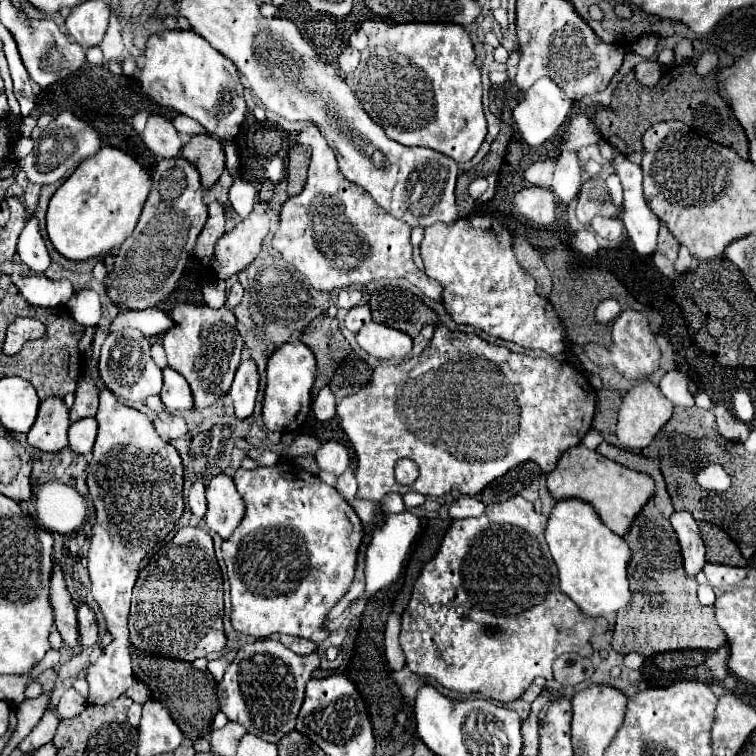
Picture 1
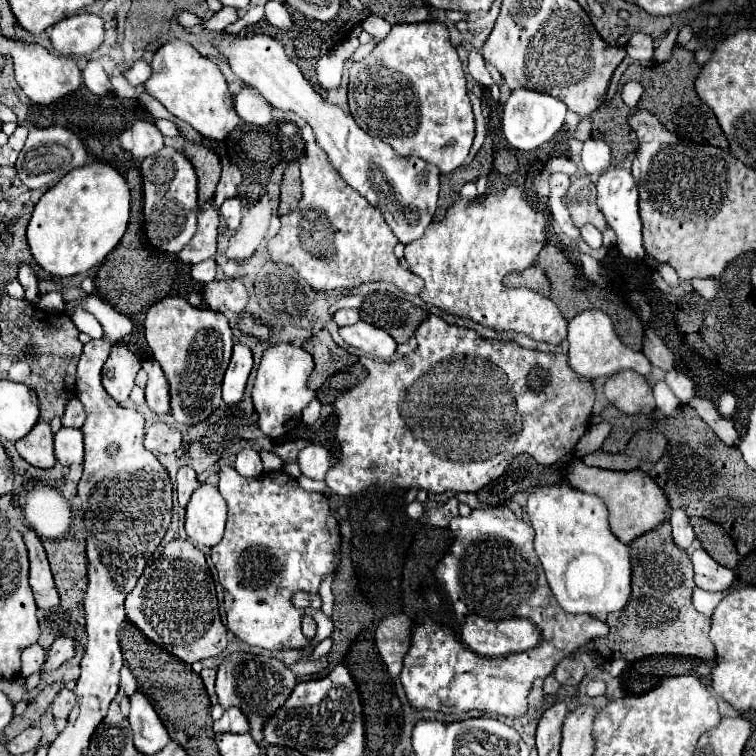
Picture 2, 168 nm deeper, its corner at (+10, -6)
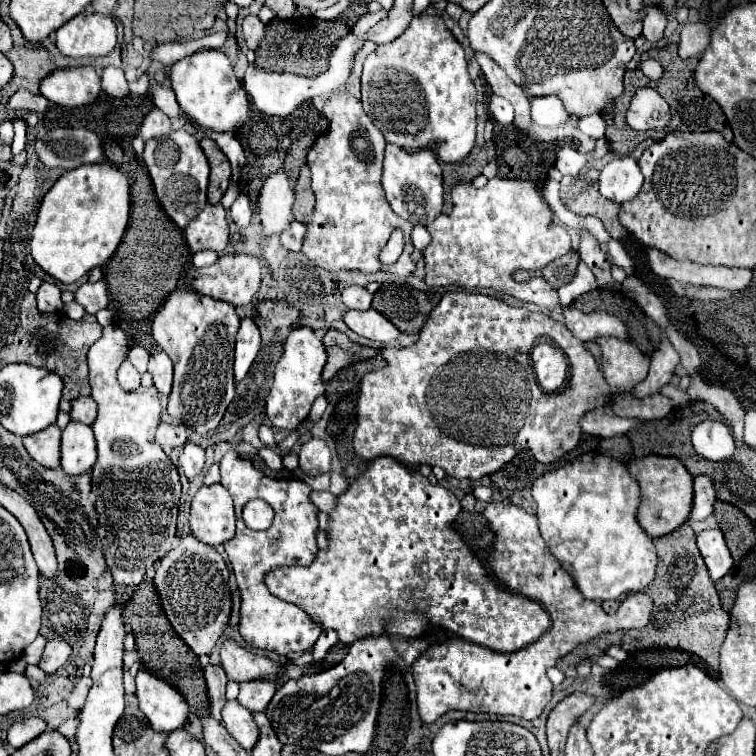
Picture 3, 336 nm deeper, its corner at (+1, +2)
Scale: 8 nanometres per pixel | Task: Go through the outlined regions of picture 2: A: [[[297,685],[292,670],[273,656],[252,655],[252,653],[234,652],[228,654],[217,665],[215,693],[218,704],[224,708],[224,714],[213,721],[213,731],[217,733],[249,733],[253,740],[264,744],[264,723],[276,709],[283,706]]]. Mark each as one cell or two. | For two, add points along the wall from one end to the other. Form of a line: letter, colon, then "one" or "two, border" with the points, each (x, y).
A: two, border (224, 710), (231, 706), (238, 707), (248, 721), (249, 731)

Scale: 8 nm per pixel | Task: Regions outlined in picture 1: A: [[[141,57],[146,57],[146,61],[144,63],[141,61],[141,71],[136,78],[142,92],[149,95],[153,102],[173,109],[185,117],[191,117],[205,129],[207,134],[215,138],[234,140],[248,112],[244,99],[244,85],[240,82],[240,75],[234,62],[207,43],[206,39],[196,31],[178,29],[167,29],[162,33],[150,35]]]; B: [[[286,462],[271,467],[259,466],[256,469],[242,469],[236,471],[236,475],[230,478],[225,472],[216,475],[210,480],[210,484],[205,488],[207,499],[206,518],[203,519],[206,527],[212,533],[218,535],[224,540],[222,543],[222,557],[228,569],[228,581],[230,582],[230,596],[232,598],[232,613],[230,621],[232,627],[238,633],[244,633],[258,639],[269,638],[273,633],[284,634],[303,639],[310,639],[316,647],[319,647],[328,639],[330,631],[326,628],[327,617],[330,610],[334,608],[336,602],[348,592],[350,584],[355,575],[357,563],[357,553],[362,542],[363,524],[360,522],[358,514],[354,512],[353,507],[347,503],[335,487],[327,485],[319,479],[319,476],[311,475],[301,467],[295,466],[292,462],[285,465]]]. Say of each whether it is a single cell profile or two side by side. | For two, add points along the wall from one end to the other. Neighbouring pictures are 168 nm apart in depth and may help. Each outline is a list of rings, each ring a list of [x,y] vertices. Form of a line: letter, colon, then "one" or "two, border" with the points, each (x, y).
A: one
B: two, border (233, 478), (235, 489), (245, 504), (245, 510), (230, 536), (224, 540)

